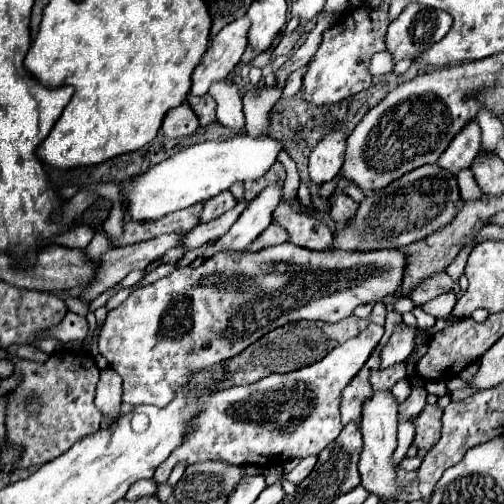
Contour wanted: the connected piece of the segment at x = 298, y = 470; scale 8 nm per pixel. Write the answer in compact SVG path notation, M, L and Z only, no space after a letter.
M306 456L306 458L300 460L300 464L298 464L294 470L290 470L290 472L286 474L286 478L288 478L290 482L294 482L294 484L300 484L300 482L312 472L314 464L316 464L316 456Z

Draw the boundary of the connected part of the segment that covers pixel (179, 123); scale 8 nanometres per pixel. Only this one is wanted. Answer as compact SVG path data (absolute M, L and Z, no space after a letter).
M180 104L178 108L168 110L168 114L164 116L164 122L162 122L162 132L168 138L188 136L188 134L196 132L196 128L198 128L198 118L188 104Z

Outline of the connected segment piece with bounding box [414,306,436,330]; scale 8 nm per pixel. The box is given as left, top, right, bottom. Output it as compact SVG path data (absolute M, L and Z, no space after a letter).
M416 306L416 308L414 308L414 316L416 316L416 320L418 320L418 328L422 328L422 330L426 330L426 328L434 326L434 322L436 322L436 318L434 318L434 316L430 316L430 314L426 314L420 306Z

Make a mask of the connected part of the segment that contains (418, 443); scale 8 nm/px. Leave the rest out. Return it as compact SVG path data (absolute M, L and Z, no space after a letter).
M426 404L424 410L412 418L412 424L416 426L416 436L414 436L414 446L416 448L424 448L424 450L432 450L434 444L440 440L440 422L442 418L442 408L438 408L436 404L430 406Z

